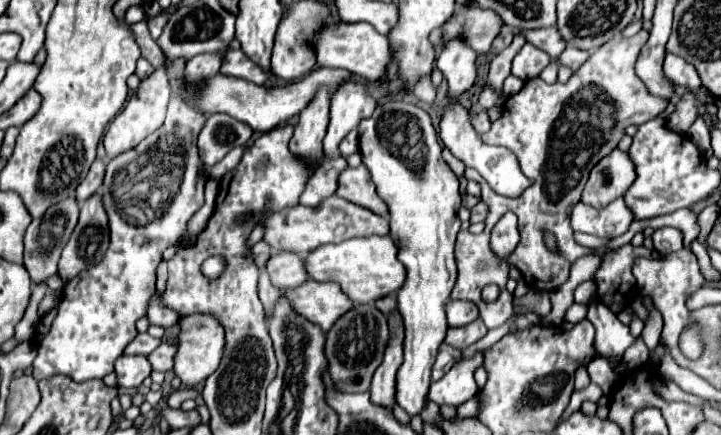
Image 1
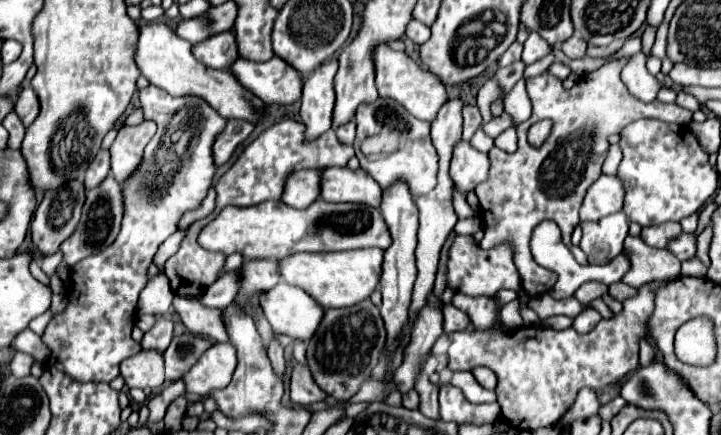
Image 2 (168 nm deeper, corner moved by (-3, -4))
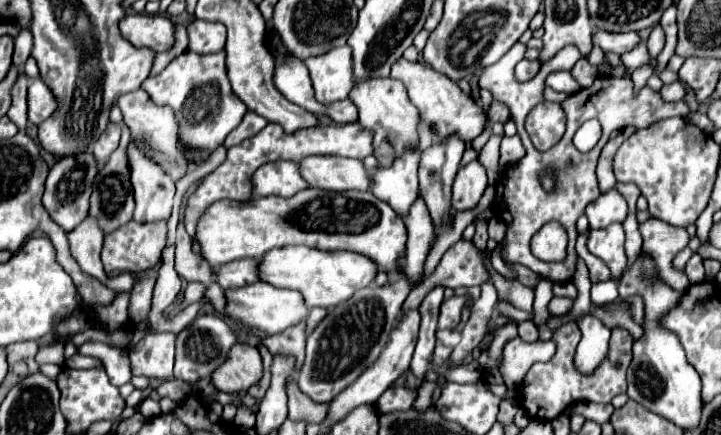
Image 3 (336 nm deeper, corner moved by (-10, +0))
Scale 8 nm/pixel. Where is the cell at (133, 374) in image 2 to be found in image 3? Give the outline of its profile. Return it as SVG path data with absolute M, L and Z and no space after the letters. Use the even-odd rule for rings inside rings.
M156 332L142 338L130 350L132 374L170 380L174 366L174 346L176 346L174 342L176 342L176 334L170 332Z

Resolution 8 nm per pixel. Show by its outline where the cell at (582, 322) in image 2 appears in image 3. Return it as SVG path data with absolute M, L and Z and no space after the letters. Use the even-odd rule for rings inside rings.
M586 316L578 322L582 330L582 340L578 344L574 364L580 368L582 374L592 374L594 368L598 368L606 356L608 356L608 340L610 340L610 328L606 328L600 320Z

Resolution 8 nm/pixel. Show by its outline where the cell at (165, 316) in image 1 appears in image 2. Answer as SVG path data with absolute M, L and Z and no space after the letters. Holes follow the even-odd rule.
M157 274L145 286L145 292L139 296L139 312L151 316L165 316L173 304L175 294L169 288L169 280L165 274Z

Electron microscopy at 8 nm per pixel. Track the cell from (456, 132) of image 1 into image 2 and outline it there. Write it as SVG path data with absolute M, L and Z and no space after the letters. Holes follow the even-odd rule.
M465 140L457 142L457 148L453 150L453 160L451 160L451 178L461 192L469 192L477 184L487 180L489 168L491 168L491 162L485 152L479 152Z

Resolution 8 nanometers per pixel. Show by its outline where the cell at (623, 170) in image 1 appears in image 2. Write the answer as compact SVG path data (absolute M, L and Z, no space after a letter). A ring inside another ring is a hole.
M599 176L595 184L587 190L583 206L581 206L581 222L583 220L601 220L603 216L615 214L623 208L625 190L621 188L621 178L615 176Z

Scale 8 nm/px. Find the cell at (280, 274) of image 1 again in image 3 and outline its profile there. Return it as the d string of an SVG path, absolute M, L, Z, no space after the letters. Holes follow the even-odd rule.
M242 258L224 264L214 272L214 280L222 288L242 288L244 284L252 284L258 280L258 260Z

